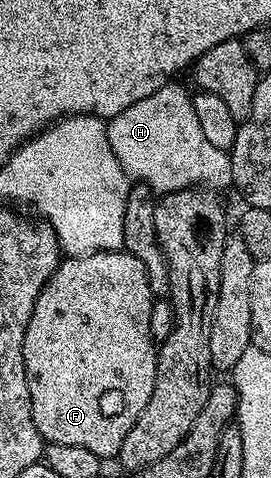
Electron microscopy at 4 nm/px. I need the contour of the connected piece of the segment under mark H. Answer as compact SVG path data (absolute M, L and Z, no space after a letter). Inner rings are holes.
M172 81L157 89L157 93L137 101L137 105L129 105L125 113L117 113L112 119L106 120L109 145L113 145L113 153L117 161L121 161L121 169L125 169L128 180L149 185L156 196L162 197L192 185L202 185L208 189L232 186L231 156L215 148L204 136L197 122L197 113L193 113L191 96L192 92L186 91L179 81Z

